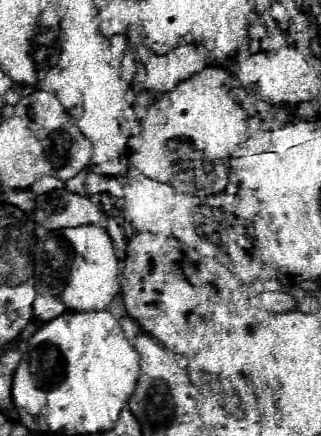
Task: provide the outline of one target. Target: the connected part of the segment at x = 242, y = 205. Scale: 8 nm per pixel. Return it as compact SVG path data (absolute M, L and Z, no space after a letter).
M244 184L238 186L238 194L236 194L236 214L248 222L254 220L254 216L258 214L258 200L254 198L254 192L250 188L246 188Z

